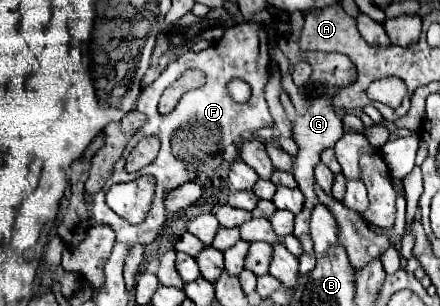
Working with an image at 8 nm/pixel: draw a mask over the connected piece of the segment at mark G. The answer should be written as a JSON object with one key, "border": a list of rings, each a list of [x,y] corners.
{"border":[[[310,53],[306,57],[306,61],[312,65],[312,75],[308,79],[306,85],[298,87],[294,85],[292,81],[292,75],[290,73],[284,73],[282,75],[282,87],[284,91],[290,95],[294,107],[296,107],[296,123],[292,127],[292,133],[294,133],[294,141],[296,145],[300,147],[298,155],[296,155],[296,171],[294,171],[294,179],[298,181],[298,187],[300,191],[304,193],[306,201],[304,201],[304,209],[296,215],[296,225],[294,225],[294,235],[302,241],[302,243],[312,243],[310,237],[308,237],[308,213],[312,211],[312,205],[316,203],[316,193],[314,193],[314,167],[316,163],[320,163],[320,153],[326,149],[326,147],[334,147],[336,141],[344,135],[344,123],[342,123],[342,111],[338,113],[332,105],[332,99],[334,95],[352,85],[358,77],[358,71],[354,67],[354,63],[342,55],[342,53]]]}

